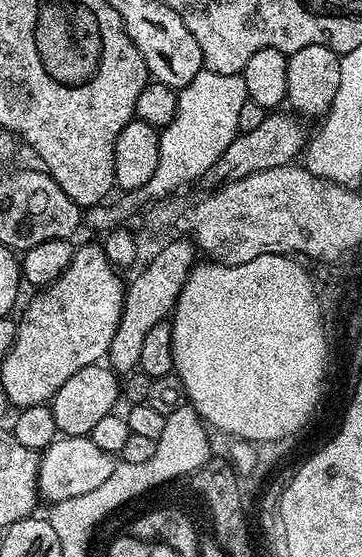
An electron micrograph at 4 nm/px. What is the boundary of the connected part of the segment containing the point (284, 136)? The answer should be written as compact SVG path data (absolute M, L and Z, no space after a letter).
M283 110L272 111L257 126L257 130L240 132L225 146L225 154L213 162L213 166L207 171L205 183L208 189L216 189L220 185L227 184L228 181L239 180L257 174L259 171L272 170L274 167L285 166L296 159L295 155L302 153L307 147L309 132L303 129L304 121L288 114Z

